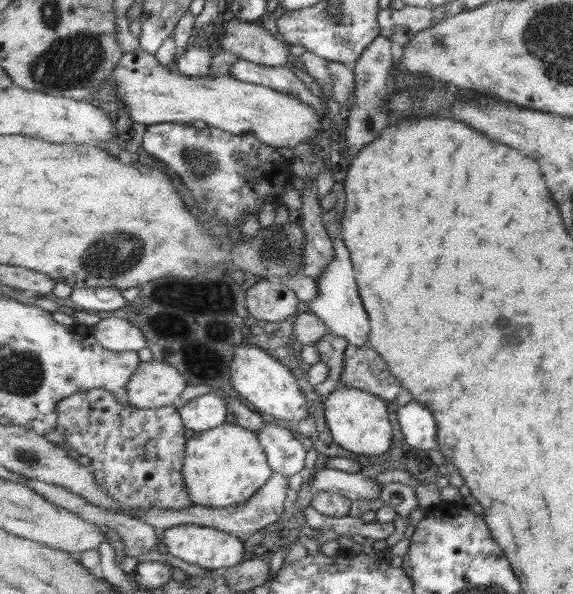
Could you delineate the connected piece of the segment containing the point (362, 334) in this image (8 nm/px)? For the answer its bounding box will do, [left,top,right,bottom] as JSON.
[308,240,371,347]

